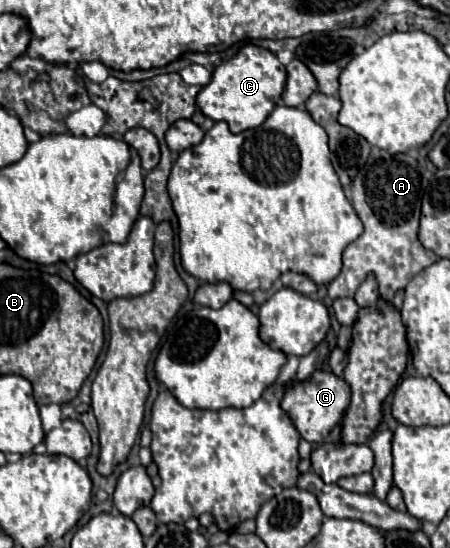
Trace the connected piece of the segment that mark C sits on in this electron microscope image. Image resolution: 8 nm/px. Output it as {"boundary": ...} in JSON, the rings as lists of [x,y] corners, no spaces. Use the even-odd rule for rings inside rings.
{"boundary":[[[244,44],[236,56],[214,68],[210,84],[196,96],[196,106],[204,112],[204,116],[224,120],[230,130],[238,134],[260,126],[260,122],[264,122],[264,118],[274,110],[284,90],[284,78],[286,68],[280,64],[276,54],[254,44]]]}

